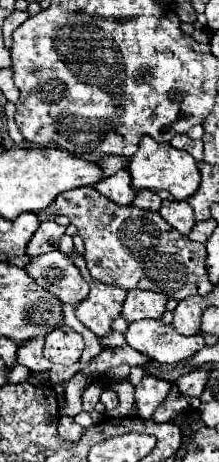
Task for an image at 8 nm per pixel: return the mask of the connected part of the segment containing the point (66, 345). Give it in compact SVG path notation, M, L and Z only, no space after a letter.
M61 326L45 336L45 358L63 364L63 366L73 366L83 352L83 338L73 332L69 326Z

